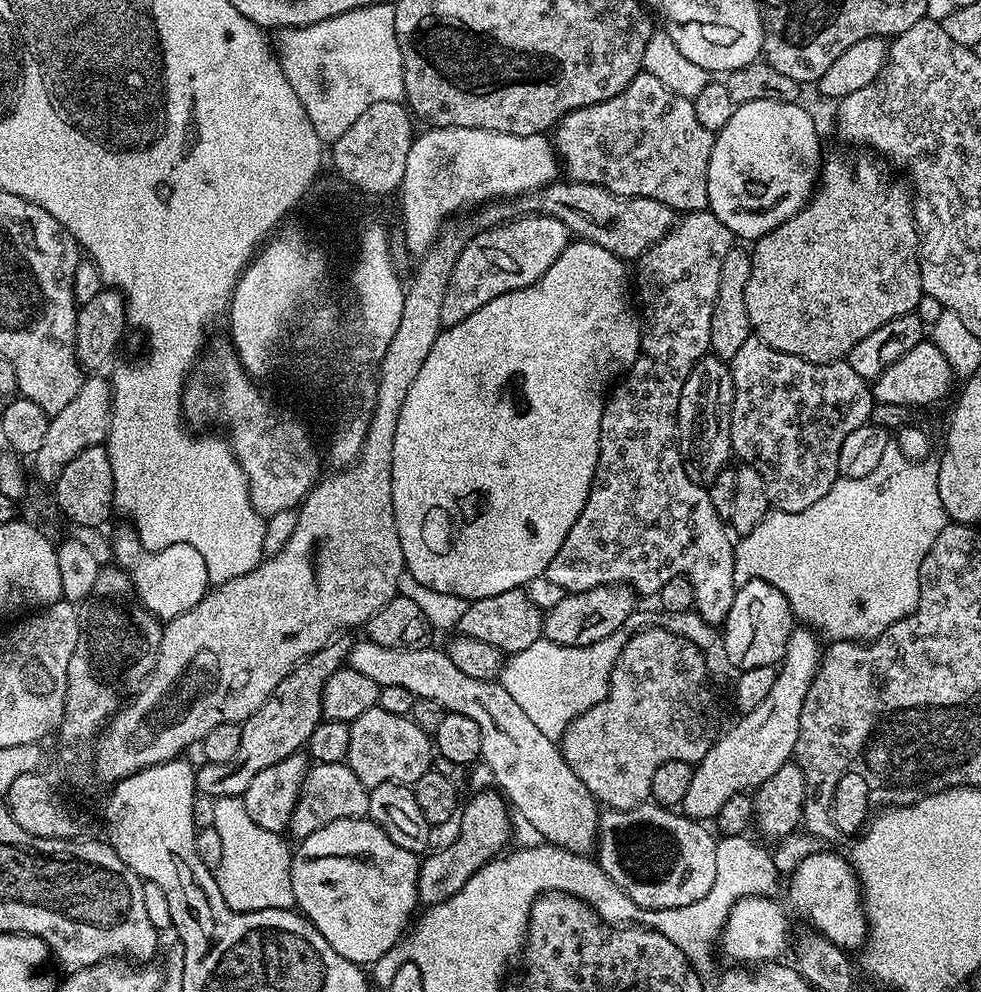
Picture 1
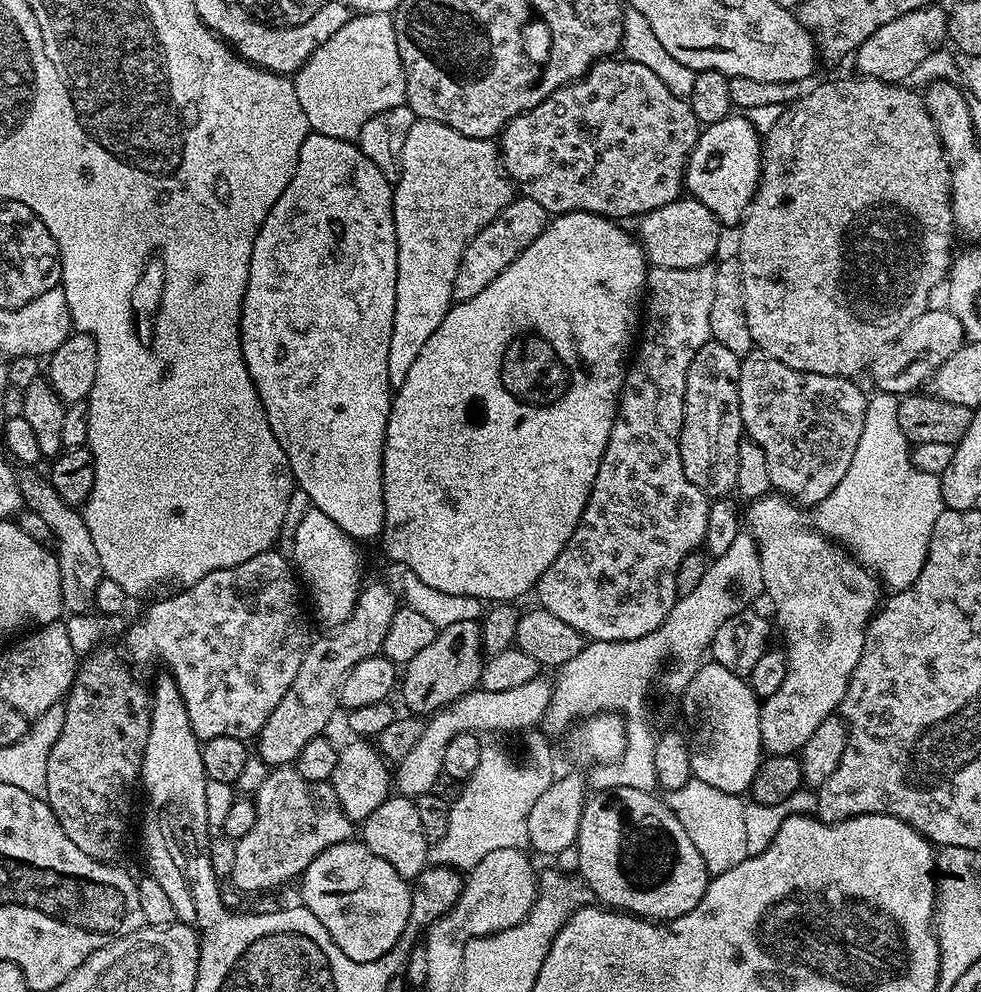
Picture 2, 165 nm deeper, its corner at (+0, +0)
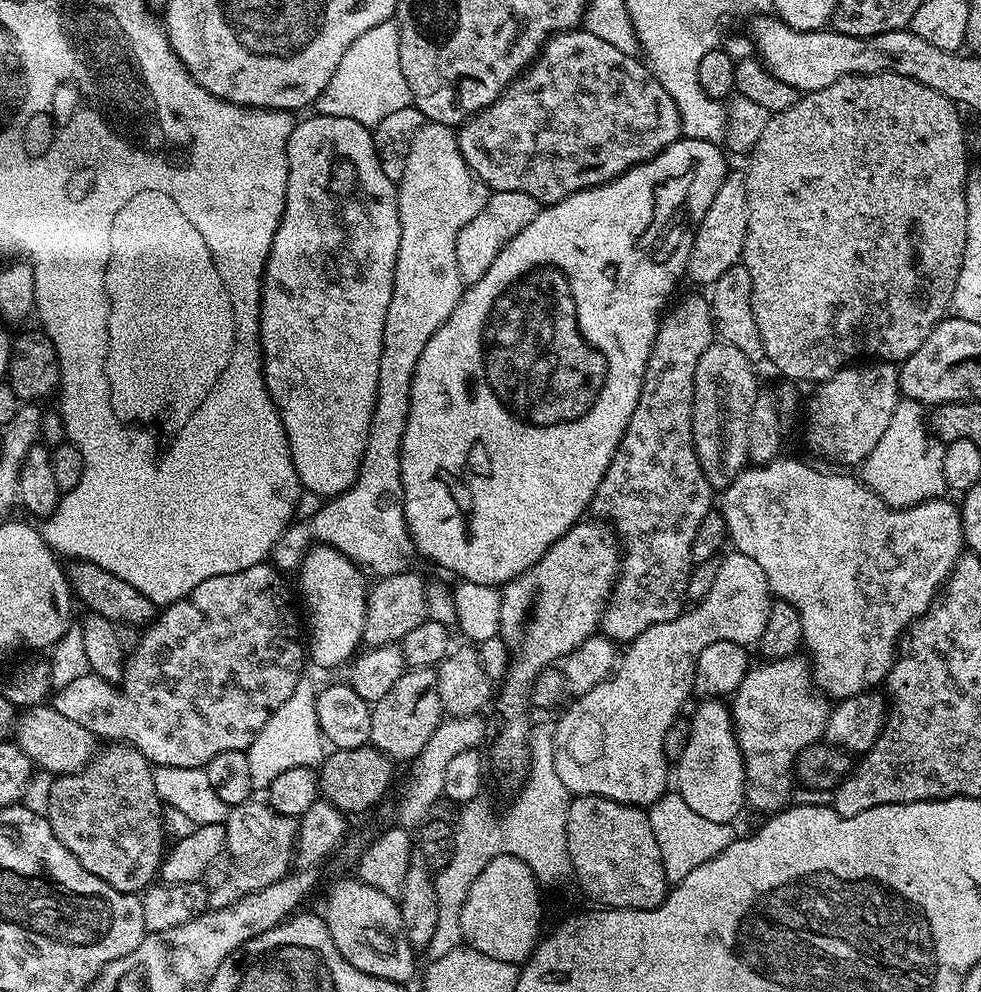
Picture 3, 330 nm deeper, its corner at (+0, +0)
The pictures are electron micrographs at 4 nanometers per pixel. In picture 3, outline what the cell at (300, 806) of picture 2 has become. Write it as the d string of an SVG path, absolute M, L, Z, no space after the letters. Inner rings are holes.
M253 798L246 803L233 805L228 812L225 820L227 830L227 842L225 851L231 858L230 874L226 876L221 885L209 891L208 905L211 909L222 909L240 901L248 893L256 893L260 889L265 889L271 882L276 882L281 877L287 875L292 866L294 854L292 849L295 847L296 835L299 832L299 823L295 817L280 815L277 811L259 799Z

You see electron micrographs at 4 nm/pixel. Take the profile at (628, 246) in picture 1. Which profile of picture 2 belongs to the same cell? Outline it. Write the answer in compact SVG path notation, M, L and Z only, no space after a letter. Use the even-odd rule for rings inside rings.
M681 198L639 217L637 224L640 225L635 235L649 265L654 268L686 270L713 263L712 255L720 248L720 224L708 208L711 207L703 200Z

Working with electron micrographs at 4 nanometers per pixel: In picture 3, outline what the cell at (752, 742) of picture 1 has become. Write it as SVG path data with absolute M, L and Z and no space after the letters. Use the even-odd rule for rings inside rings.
M777 458L769 464L757 464L745 467L743 472L730 482L728 488L723 489L718 500L718 511L724 516L728 527L728 540L735 551L746 554L746 558L754 558L758 566L762 566L762 574L766 574L768 591L777 600L790 602L798 610L798 618L802 618L803 647L807 650L806 656L810 661L813 681L825 696L839 702L849 699L851 696L862 695L875 689L875 684L883 685L890 669L892 661L898 655L898 641L912 627L913 622L932 605L938 593L943 589L948 577L952 574L952 568L956 559L965 551L964 531L962 530L962 518L959 507L951 504L948 498L927 500L921 504L915 504L909 508L891 508L886 501L878 498L878 494L871 492L863 480L852 476L839 476L836 472L819 472L800 460L784 460Z

